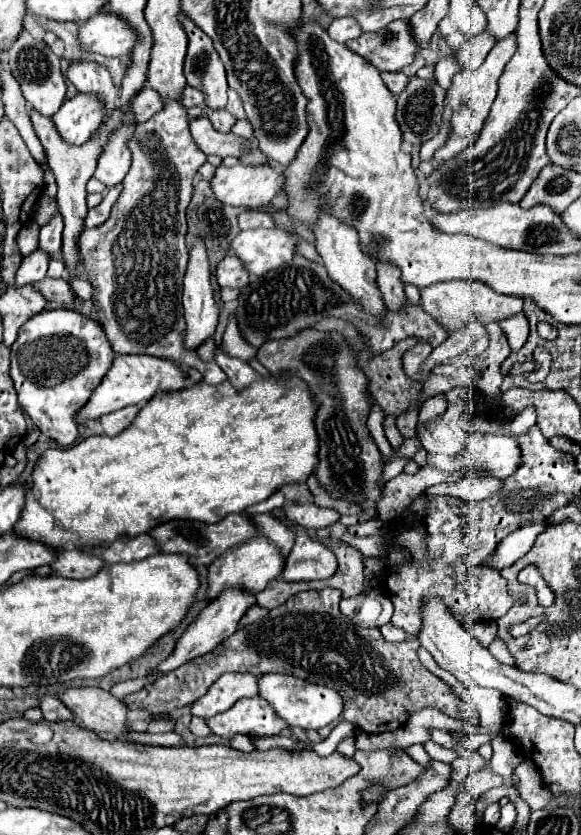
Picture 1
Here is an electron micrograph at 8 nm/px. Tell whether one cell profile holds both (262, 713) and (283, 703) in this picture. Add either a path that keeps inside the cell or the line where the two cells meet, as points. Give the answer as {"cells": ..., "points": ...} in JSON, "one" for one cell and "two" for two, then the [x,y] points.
{"cells":"two","points":[[258,695],[265,699],[265,701],[268,701],[269,705],[273,706],[276,714],[279,714],[283,721],[288,722],[290,726],[299,726]]}

